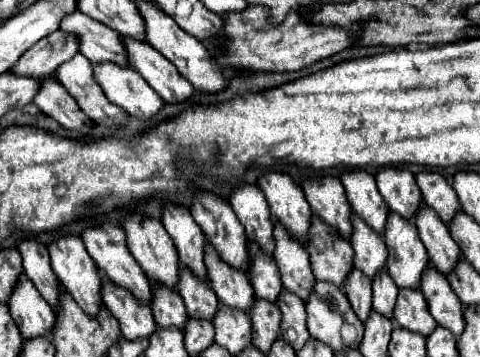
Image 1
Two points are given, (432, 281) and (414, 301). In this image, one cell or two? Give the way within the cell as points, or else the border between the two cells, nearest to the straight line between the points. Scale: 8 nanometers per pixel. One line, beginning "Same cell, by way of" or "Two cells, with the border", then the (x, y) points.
Two cells, with the border (420, 290), (426, 298), (426, 303), (432, 317), (439, 326)

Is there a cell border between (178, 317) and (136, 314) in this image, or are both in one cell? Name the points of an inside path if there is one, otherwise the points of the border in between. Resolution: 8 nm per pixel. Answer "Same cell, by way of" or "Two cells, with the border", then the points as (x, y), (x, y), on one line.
Two cells, with the border (150, 307), (152, 308), (153, 318), (156, 320), (158, 327)

